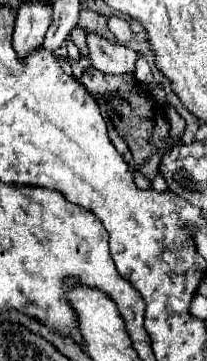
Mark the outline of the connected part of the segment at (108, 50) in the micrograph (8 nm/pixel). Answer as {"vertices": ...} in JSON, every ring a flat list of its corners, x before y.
{"vertices":[[92,31,86,33,86,45,90,49,88,59,98,71,108,73,108,75,122,75,122,73,134,71,134,63,136,63,134,49,122,43,108,41]]}

